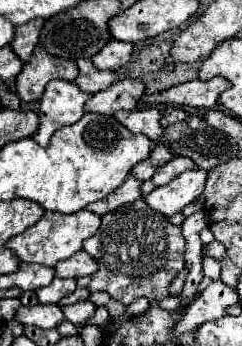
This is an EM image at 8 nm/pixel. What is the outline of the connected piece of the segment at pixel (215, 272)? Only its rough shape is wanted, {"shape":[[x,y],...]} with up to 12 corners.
{"shape":[[205,257],[203,273],[213,281],[221,279],[219,261]]}

